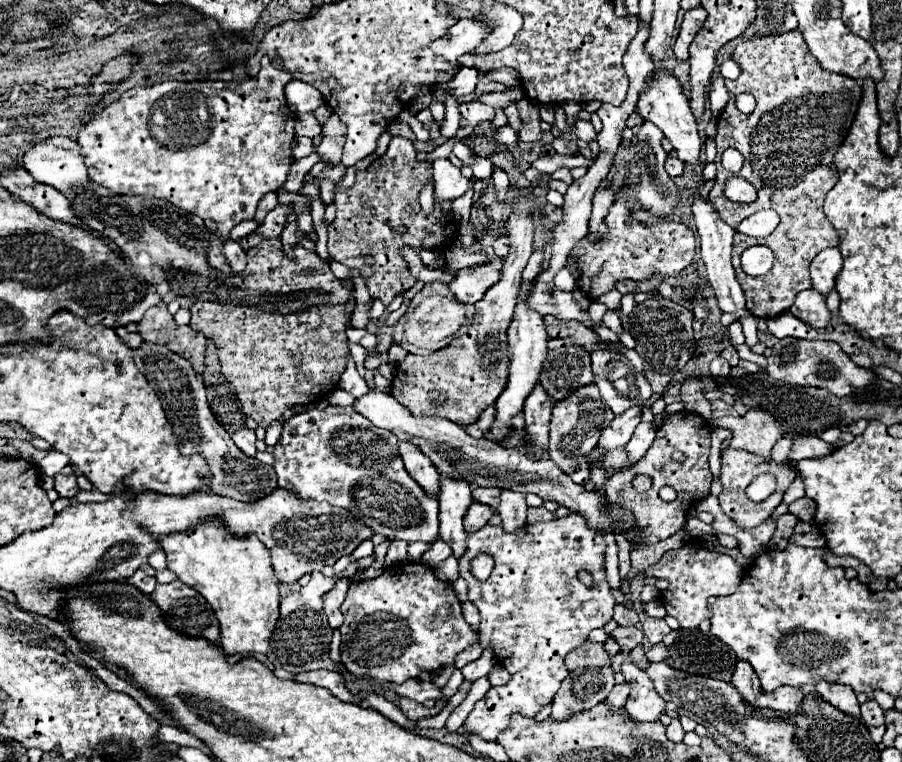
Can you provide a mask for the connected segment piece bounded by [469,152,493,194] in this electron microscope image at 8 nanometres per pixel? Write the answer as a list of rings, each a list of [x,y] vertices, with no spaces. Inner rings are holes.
[[[473,152],[473,156],[471,156],[471,160],[473,160],[473,162],[469,164],[469,168],[471,168],[473,176],[485,182],[485,187],[481,192],[481,194],[484,194],[487,191],[487,180],[491,178],[491,172],[493,172],[493,162],[491,162],[489,158],[479,158],[475,152]]]

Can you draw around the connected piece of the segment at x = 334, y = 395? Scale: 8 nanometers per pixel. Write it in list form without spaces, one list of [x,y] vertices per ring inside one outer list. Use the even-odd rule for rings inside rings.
[[[338,389],[330,393],[327,397],[327,402],[329,405],[351,406],[354,401],[354,396],[342,389]]]

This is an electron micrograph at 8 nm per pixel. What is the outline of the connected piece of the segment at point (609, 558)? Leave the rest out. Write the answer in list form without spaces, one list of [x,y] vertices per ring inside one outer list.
[[[613,532],[603,534],[603,538],[605,538],[605,542],[607,542],[607,552],[605,552],[606,580],[610,587],[620,589],[621,577],[619,570],[617,570],[617,542],[615,542]]]

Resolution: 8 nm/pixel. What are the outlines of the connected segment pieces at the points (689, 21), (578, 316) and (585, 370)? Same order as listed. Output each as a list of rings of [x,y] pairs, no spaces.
[[[695,6],[695,8],[691,8],[691,10],[685,12],[683,24],[681,24],[681,32],[679,32],[679,36],[677,36],[677,40],[675,40],[675,46],[673,46],[673,52],[675,52],[675,56],[677,56],[679,60],[687,60],[687,58],[689,58],[687,48],[689,48],[693,36],[695,36],[695,34],[699,32],[699,28],[703,26],[705,18],[707,18],[707,12],[705,12],[703,6]]]
[[[543,282],[531,286],[531,292],[527,294],[527,306],[539,314],[553,314],[561,320],[579,320],[593,328],[587,310],[579,310],[569,292],[561,292]]]
[[[561,338],[549,340],[549,354],[543,362],[543,372],[539,384],[555,400],[567,398],[575,388],[591,384],[591,362],[589,352],[583,346],[567,344]]]

